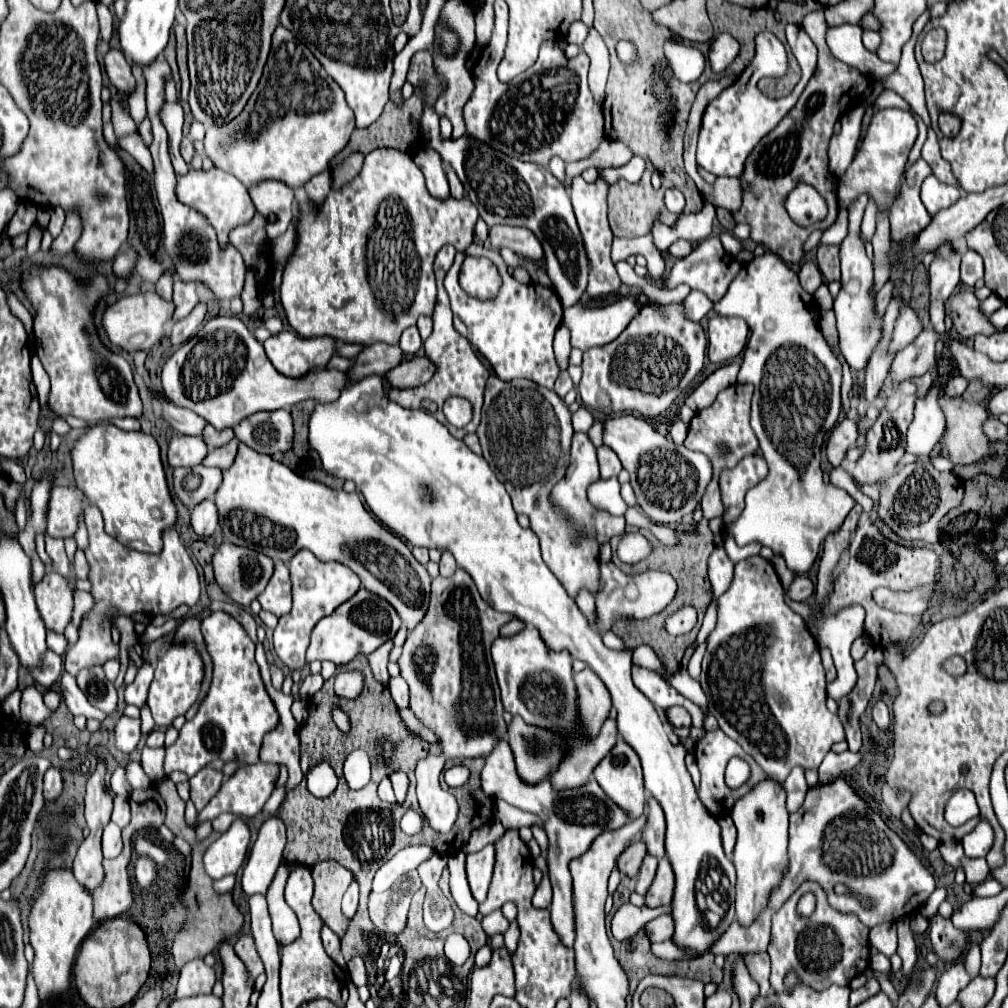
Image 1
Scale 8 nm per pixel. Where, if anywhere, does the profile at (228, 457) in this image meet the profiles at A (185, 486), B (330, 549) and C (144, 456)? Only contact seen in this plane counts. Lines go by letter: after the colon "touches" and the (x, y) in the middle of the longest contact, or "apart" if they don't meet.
A: touches (212, 466)
B: touches (234, 459)
C: apart

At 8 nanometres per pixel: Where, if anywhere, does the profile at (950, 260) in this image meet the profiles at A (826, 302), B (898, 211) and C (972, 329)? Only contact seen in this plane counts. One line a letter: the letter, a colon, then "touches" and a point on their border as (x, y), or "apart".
A: apart
B: apart
C: touches (946, 302)

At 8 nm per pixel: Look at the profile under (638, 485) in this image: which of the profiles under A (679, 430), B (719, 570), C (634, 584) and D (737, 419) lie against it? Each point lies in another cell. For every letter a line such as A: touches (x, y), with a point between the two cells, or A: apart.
A: touches (675, 443)
B: apart
C: apart
D: touches (711, 479)

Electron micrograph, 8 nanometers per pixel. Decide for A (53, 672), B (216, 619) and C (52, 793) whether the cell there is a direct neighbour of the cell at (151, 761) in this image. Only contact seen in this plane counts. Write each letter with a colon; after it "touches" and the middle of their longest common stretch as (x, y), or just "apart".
A: apart
B: touches (163, 762)
C: apart

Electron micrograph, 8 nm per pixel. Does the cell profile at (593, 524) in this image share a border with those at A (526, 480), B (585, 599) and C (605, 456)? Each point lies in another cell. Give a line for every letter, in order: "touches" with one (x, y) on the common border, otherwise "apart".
A: touches (558, 482)
B: apart
C: touches (597, 462)

